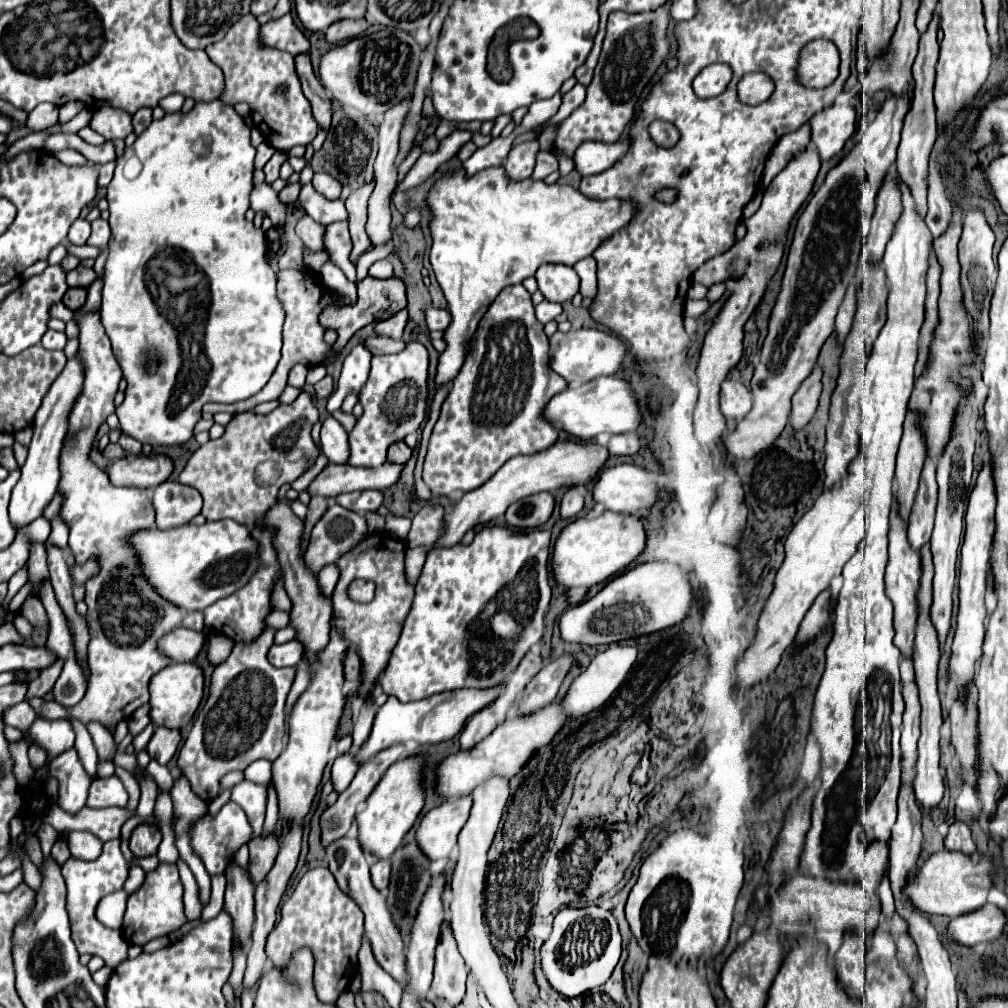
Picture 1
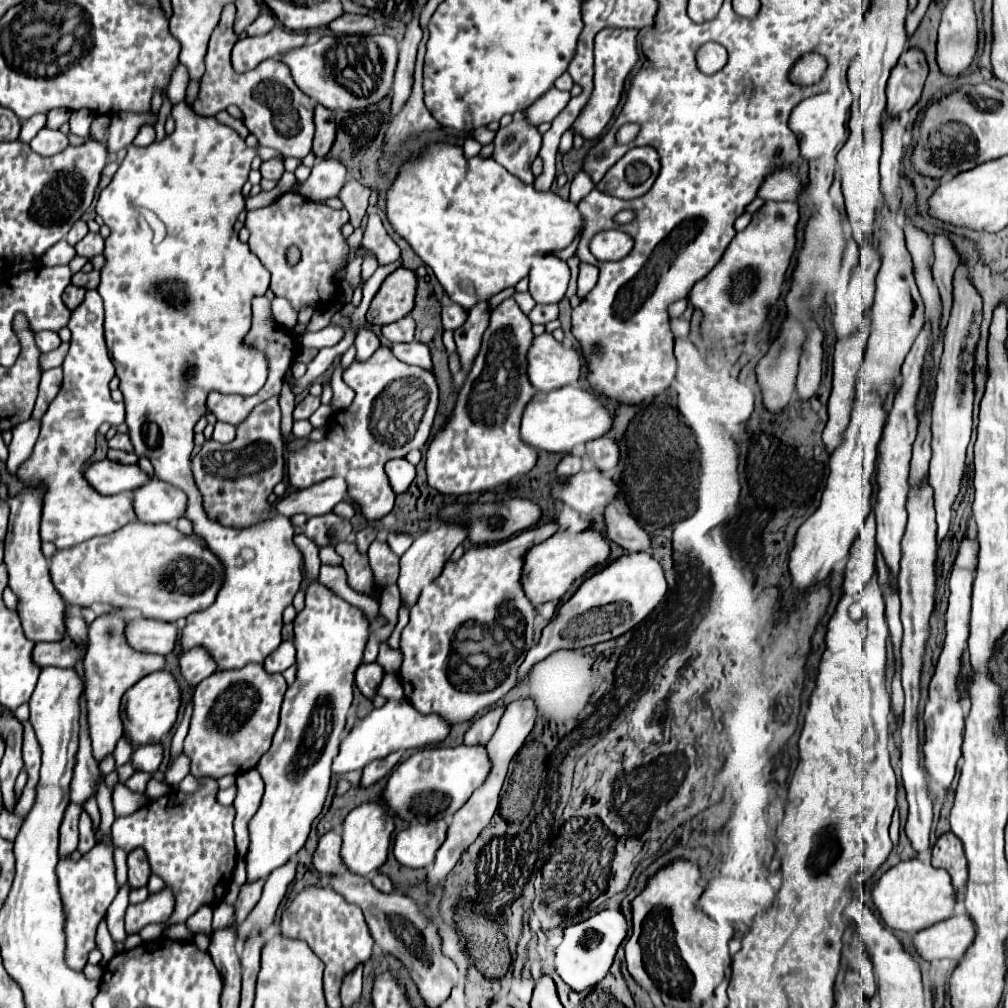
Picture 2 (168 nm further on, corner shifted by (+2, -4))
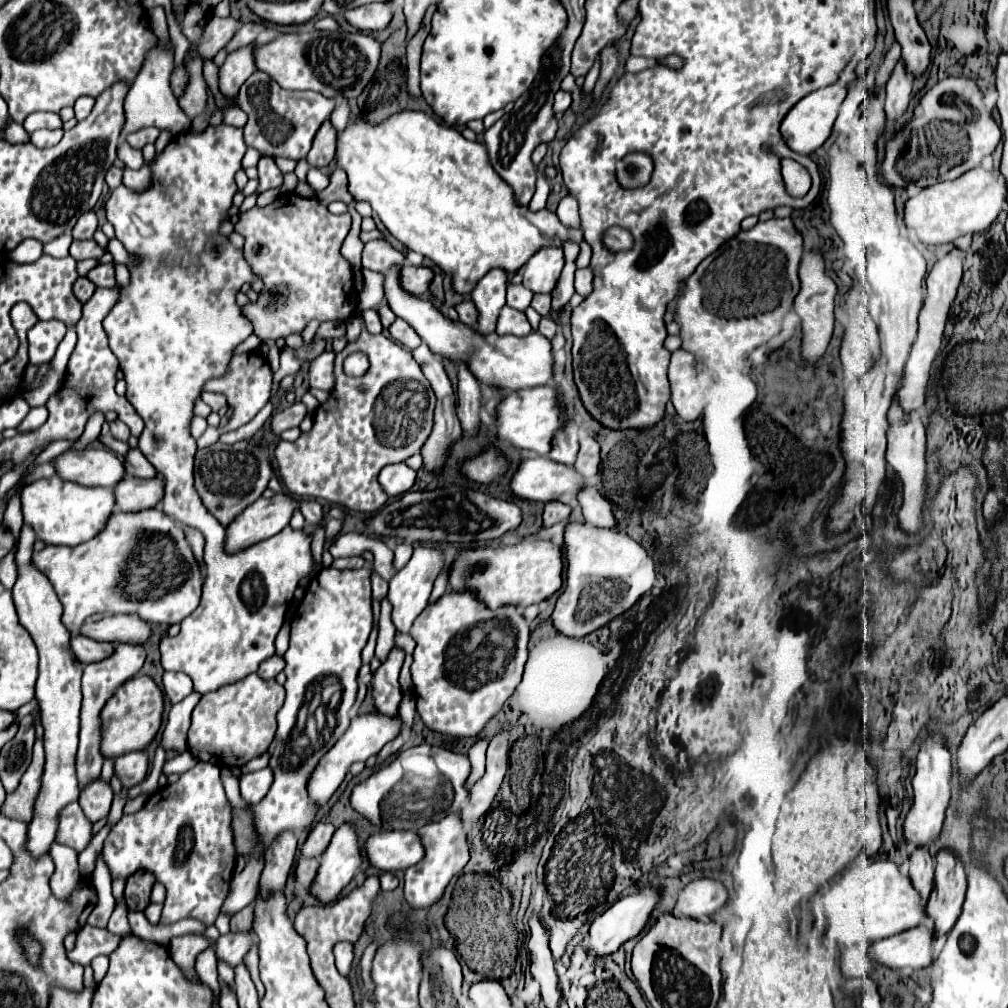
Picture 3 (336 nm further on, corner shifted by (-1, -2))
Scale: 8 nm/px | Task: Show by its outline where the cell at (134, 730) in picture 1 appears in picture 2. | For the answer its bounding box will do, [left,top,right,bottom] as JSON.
[113,736,135,766]

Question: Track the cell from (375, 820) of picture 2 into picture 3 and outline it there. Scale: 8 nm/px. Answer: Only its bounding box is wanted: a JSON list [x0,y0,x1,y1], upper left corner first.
[308,824,364,904]

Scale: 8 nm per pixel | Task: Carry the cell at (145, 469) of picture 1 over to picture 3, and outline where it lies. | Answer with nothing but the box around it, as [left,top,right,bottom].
[52,448,124,488]

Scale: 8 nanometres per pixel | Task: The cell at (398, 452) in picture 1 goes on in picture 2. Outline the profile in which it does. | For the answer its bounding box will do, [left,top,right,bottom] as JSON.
[385,458,415,494]

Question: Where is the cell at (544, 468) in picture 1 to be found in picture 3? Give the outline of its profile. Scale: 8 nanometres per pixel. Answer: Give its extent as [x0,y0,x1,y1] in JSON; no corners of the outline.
[388,546,444,634]

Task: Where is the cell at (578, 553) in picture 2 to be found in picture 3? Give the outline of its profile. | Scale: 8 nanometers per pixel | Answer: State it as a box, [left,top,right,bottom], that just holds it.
[448,540,562,610]

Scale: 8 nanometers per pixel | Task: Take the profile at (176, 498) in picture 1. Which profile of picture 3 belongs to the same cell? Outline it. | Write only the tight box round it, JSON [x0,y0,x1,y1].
[114,476,164,512]

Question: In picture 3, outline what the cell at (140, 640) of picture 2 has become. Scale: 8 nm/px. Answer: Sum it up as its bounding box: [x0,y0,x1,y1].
[78,614,150,644]

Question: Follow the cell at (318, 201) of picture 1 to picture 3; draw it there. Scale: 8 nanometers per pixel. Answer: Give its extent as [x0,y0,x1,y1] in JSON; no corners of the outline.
[362,238,552,390]

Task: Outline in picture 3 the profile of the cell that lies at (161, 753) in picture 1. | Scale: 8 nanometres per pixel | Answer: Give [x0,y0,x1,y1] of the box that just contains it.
[114,750,148,788]

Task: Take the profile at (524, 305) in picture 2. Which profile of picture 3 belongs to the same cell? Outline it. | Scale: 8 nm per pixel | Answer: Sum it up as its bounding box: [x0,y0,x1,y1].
[508,284,532,310]

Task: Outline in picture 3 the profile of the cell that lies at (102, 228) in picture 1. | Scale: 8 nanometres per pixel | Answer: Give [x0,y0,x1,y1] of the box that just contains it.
[70,240,104,260]

